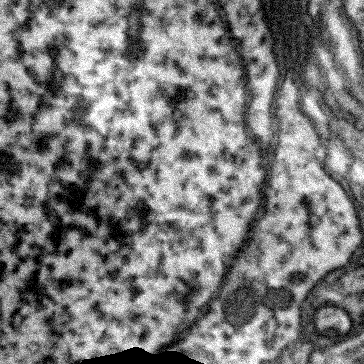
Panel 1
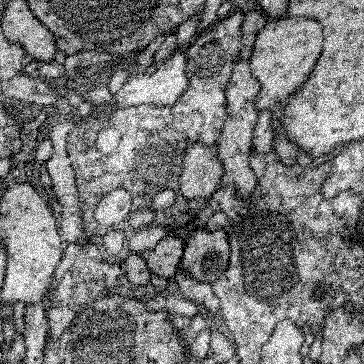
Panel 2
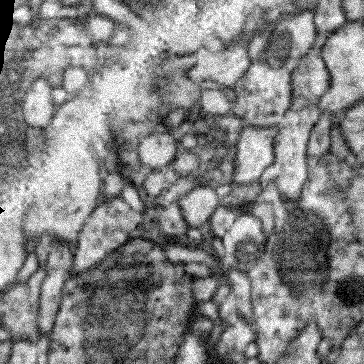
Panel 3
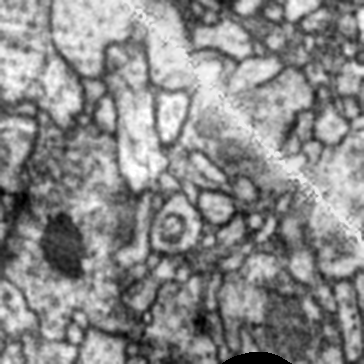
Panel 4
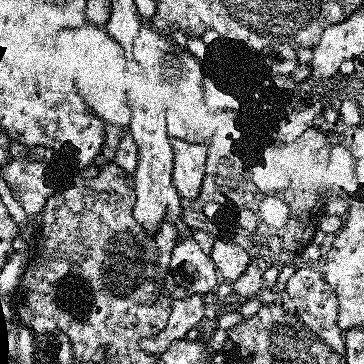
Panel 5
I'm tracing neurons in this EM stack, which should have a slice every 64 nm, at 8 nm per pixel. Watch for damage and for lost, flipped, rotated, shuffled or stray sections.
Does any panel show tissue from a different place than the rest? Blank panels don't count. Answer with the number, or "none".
1

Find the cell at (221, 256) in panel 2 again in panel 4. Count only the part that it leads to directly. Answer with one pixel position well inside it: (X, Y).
(176, 228)

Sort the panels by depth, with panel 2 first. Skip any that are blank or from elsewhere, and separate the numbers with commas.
2, 3, 5, 4

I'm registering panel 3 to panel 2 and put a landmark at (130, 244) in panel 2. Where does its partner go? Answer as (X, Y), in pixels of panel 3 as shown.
(166, 187)

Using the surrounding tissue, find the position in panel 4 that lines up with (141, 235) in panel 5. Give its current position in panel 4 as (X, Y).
(126, 184)

